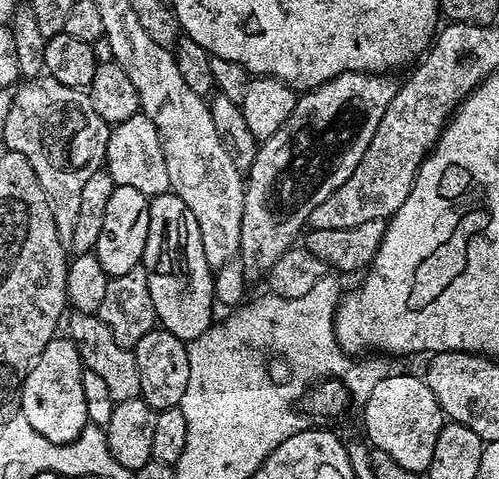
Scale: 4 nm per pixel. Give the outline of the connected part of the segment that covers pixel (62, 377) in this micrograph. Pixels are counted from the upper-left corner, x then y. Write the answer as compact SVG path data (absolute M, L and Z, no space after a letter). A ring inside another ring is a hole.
M68 337L50 340L35 363L28 367L28 376L20 386L18 411L26 417L26 421L30 421L33 429L46 437L46 441L72 443L89 426L86 397L82 397L81 370L80 349Z

